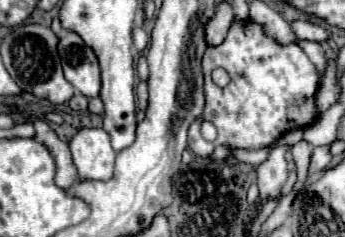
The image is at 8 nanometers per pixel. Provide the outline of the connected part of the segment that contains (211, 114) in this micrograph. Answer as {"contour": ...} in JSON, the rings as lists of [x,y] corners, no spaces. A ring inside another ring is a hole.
{"contour":[[[233,19],[225,41],[221,45],[207,45],[201,65],[205,77],[205,109],[203,117],[191,123],[187,137],[189,149],[199,157],[209,157],[219,145],[227,145],[231,149],[261,149],[293,129],[313,125],[319,117],[315,95],[321,75],[317,67],[297,43],[277,43],[267,37],[265,29],[255,21],[243,23]],[[215,67],[223,67],[231,77],[231,83],[223,89],[211,81],[211,71]],[[203,121],[211,121],[217,127],[219,135],[215,141],[203,139]]]}

